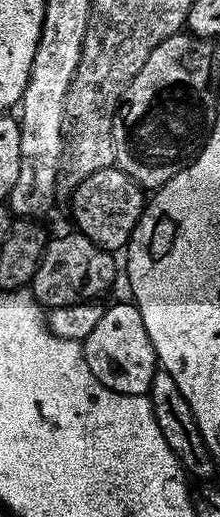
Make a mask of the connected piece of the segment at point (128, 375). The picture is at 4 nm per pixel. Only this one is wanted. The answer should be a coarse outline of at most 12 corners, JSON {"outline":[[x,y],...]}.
{"outline":[[137,305],[103,308],[82,342],[88,371],[146,395],[158,365]]}

